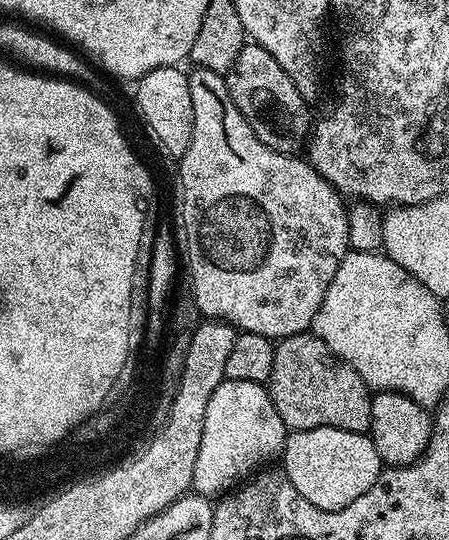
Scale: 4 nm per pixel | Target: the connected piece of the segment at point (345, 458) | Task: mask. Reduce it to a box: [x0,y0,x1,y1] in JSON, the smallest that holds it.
[283,427,383,511]

